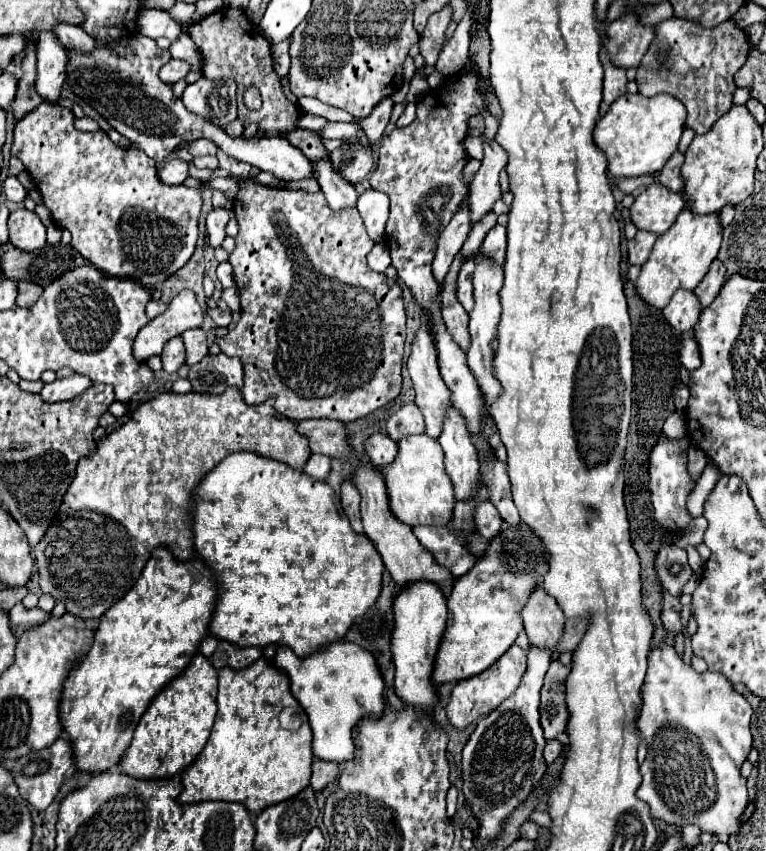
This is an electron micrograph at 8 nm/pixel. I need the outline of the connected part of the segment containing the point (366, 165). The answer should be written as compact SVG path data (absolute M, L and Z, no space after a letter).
M344 141L338 149L330 153L330 159L336 171L350 183L358 183L368 177L374 165L372 149L360 141Z

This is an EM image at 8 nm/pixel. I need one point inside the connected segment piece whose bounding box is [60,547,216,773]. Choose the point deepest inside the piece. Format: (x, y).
(147, 639)

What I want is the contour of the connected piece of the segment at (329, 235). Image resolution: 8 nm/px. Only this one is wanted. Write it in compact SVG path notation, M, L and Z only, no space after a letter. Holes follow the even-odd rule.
M248 179L246 183L244 181L240 183L240 191L234 197L234 215L238 219L238 235L234 237L236 247L230 254L229 262L233 267L234 281L236 281L236 287L238 287L240 299L242 299L242 317L232 331L228 331L224 337L216 337L214 341L222 353L242 359L242 363L244 363L244 387L242 387L244 401L248 405L260 405L274 395L276 397L274 409L292 421L334 419L334 421L342 421L342 423L362 419L362 417L370 415L372 411L384 407L386 403L394 401L400 395L400 387L402 387L400 369L402 369L402 353L404 353L404 341L406 341L406 313L404 313L402 289L398 287L398 283L394 279L388 281L386 275L368 269L366 255L374 247L374 241L370 241L370 237L368 237L358 209L354 207L354 209L342 209L342 213L334 213L328 207L322 193L276 189L276 187L266 187L266 185L260 185L260 183ZM276 213L284 215L286 227L276 225L276 219L278 219Z

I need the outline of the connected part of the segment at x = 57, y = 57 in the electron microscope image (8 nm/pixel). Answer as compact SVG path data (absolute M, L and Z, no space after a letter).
M40 33L36 49L36 93L48 101L56 103L60 99L60 89L66 79L66 63L68 55L64 45L54 37L54 33Z

